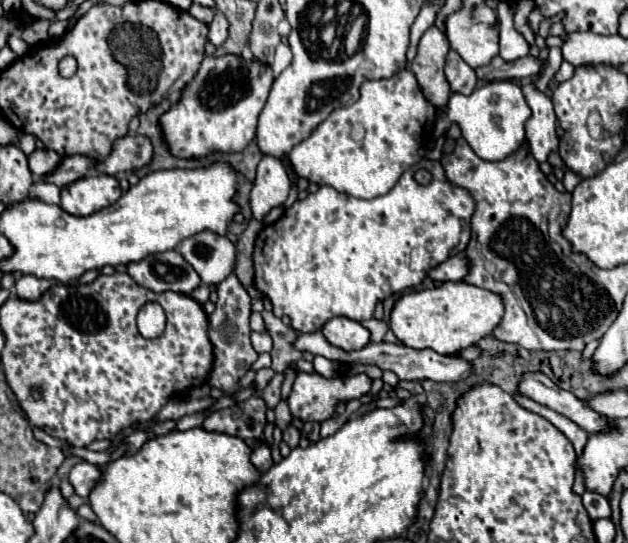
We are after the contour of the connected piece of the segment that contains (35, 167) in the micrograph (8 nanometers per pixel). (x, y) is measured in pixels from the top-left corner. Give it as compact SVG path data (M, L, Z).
M46 148L44 150L34 150L34 154L28 156L28 160L30 160L30 170L34 172L36 178L52 174L62 162L62 158L54 150L46 150Z

